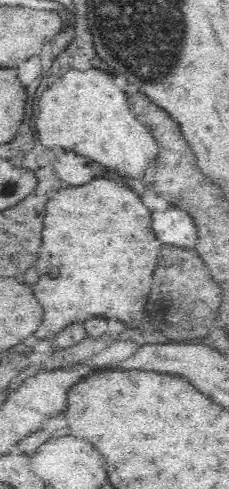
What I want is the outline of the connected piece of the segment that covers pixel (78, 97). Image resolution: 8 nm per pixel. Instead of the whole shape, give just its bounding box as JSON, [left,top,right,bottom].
[35,69,160,180]

